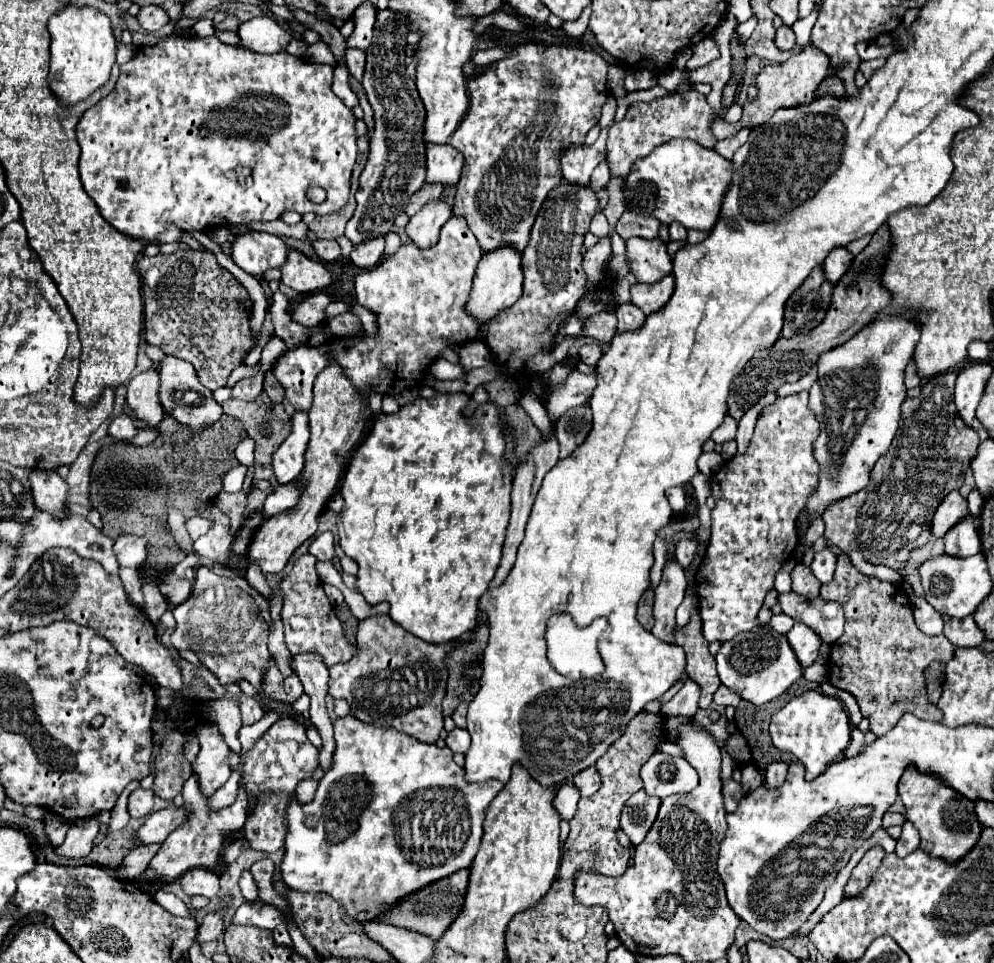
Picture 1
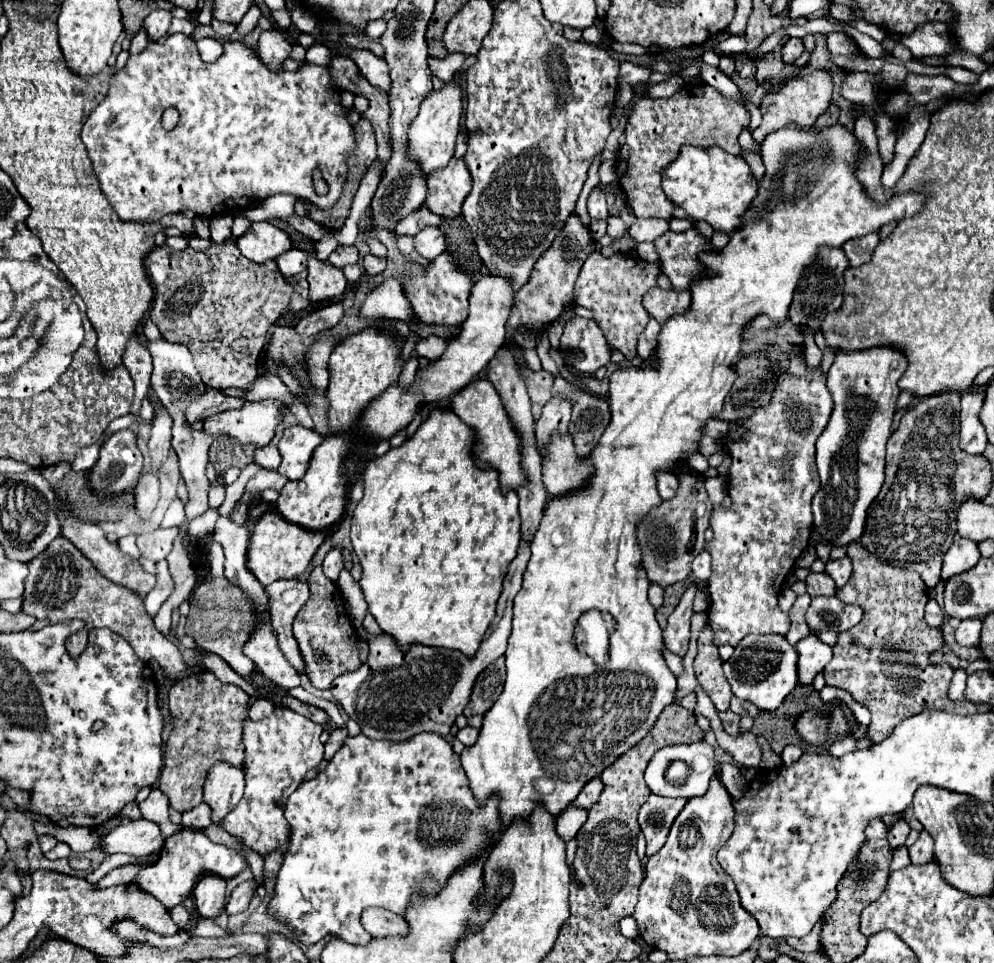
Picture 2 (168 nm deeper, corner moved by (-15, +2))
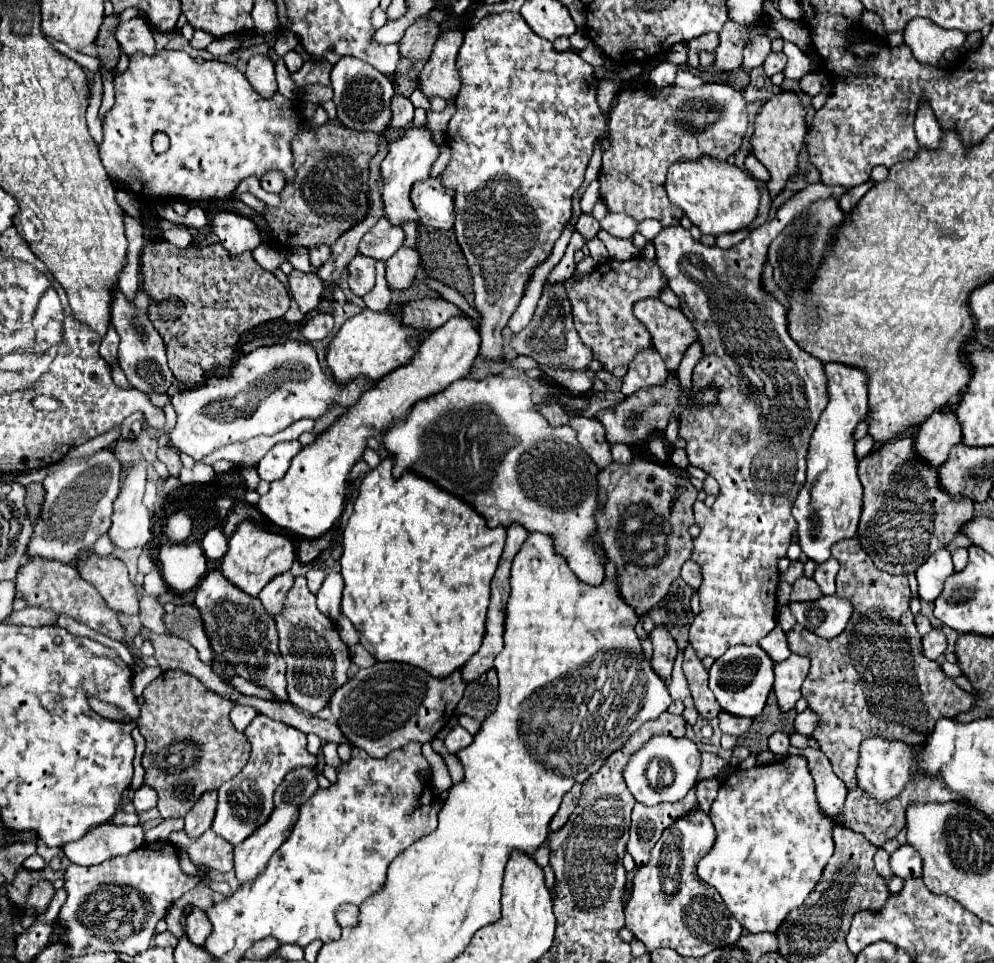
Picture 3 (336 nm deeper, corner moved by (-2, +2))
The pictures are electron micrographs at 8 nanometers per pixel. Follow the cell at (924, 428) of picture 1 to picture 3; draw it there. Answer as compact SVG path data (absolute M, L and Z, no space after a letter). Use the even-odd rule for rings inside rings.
M907 432L859 460L865 496L857 536L875 566L889 574L915 574L923 560L931 556L929 544L935 550L945 546L961 524L973 518L973 502L949 494L939 484L939 470L917 456L915 436L915 432ZM909 544L925 544L925 552L913 552Z

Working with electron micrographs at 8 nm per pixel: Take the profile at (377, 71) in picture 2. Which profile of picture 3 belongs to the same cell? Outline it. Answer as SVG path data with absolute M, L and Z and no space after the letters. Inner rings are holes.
M341 56L339 62L331 70L331 86L335 90L333 102L337 104L337 114L339 120L353 130L371 130L371 132L383 132L387 128L389 120L389 100L395 94L393 82L383 76L379 70L371 68L371 64L351 58L351 56Z

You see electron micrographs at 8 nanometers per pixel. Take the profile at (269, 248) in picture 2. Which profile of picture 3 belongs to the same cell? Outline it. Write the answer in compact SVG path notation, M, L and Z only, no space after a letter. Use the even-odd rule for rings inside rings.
M233 212L211 214L211 228L219 236L223 248L233 256L239 256L243 252L253 252L259 244L263 244L257 226L249 218Z

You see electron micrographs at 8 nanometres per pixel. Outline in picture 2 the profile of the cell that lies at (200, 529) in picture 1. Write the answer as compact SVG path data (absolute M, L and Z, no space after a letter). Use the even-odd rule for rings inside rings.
M162 528L152 534L138 536L136 544L138 544L144 558L158 562L158 560L166 558L166 554L172 550L172 540L176 536L178 536L178 528Z

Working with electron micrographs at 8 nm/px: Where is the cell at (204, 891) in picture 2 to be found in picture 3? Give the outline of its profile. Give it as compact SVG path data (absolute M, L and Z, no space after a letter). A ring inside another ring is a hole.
M191 906L185 926L187 926L187 936L195 946L201 946L207 940L207 936L211 934L211 922L209 922L205 910L199 906Z

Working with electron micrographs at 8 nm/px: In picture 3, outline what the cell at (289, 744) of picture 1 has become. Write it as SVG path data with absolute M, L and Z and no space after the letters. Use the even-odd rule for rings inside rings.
M257 714L253 722L243 732L251 742L251 756L247 766L227 784L223 784L219 792L217 814L213 820L213 830L223 836L227 842L241 844L255 828L263 826L273 810L273 792L281 784L283 776L287 776L295 768L313 768L317 764L317 756L307 752L305 734L293 726L271 720L265 714Z

